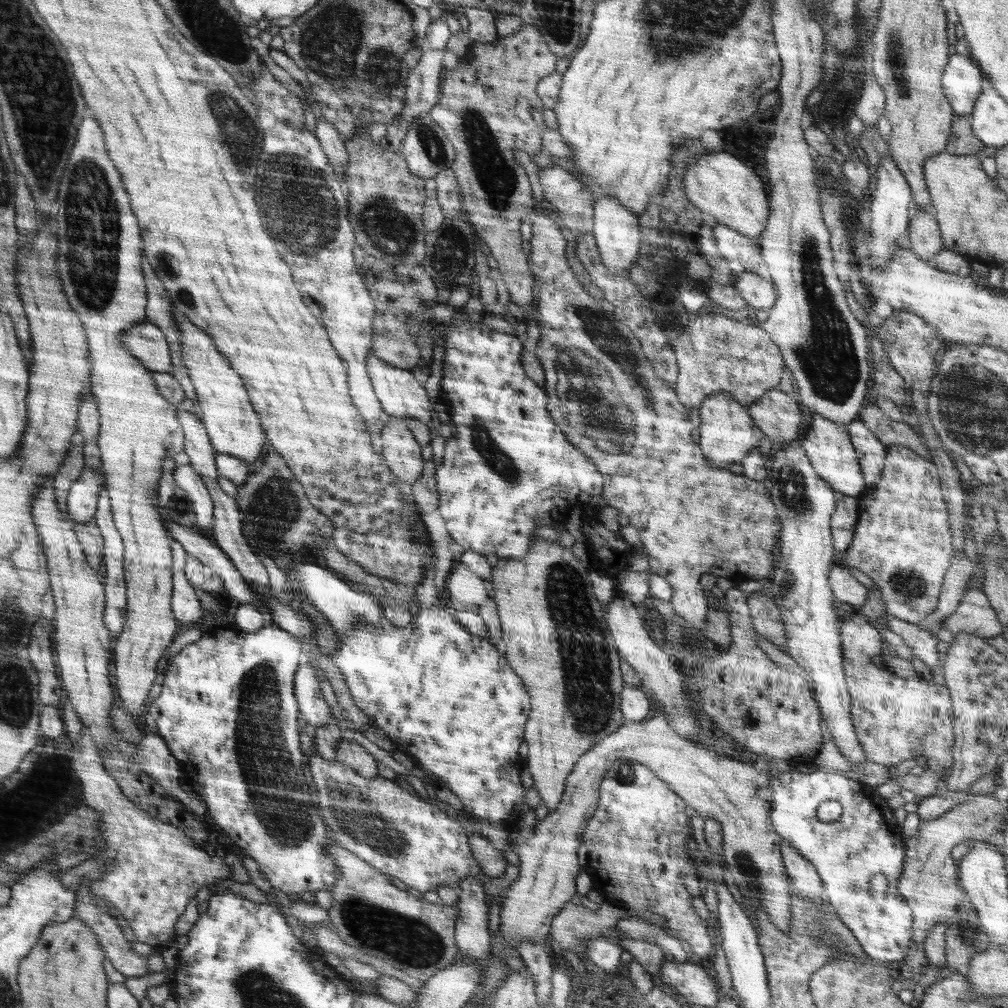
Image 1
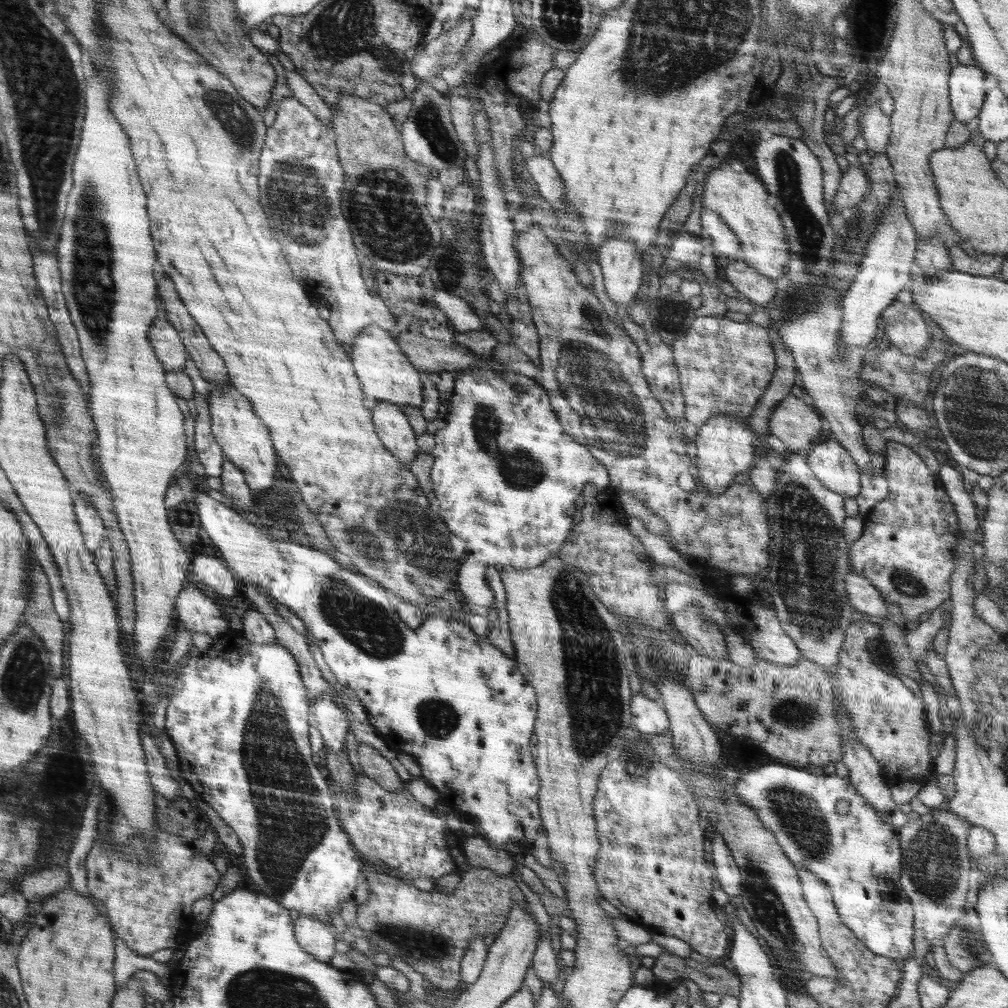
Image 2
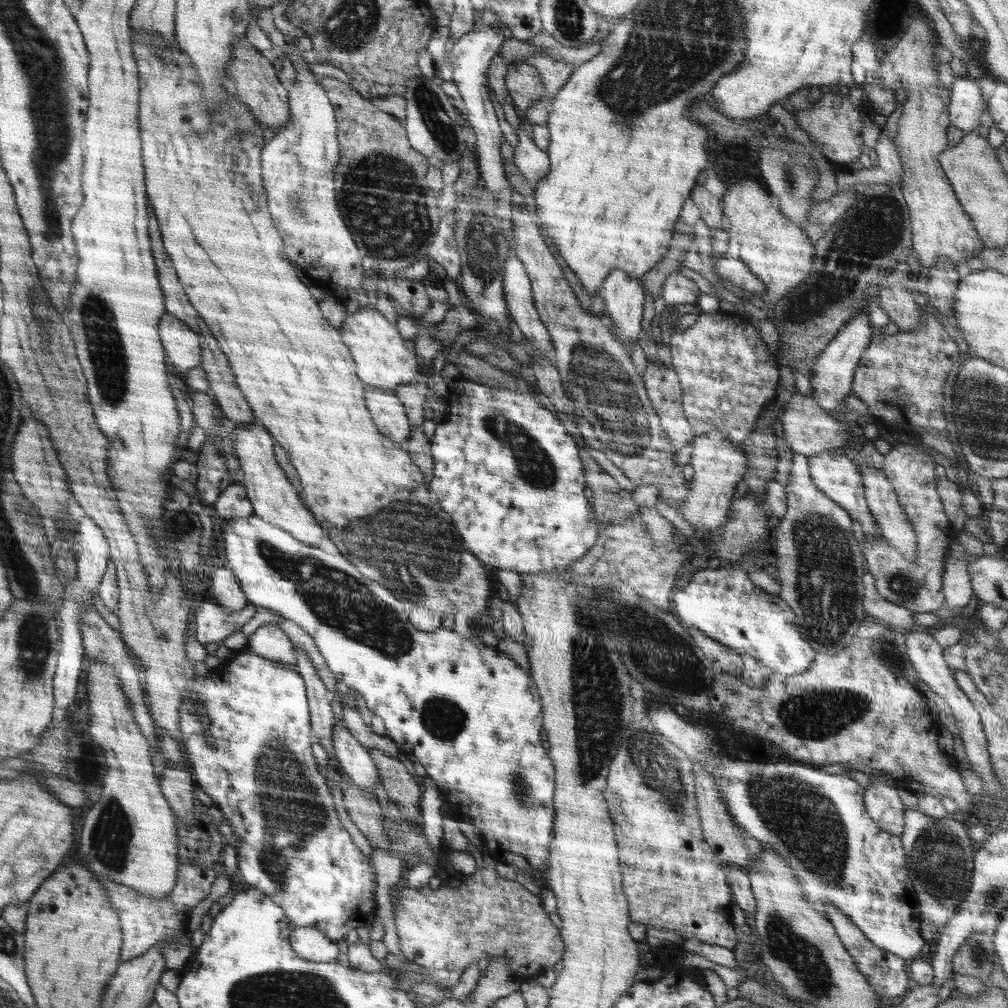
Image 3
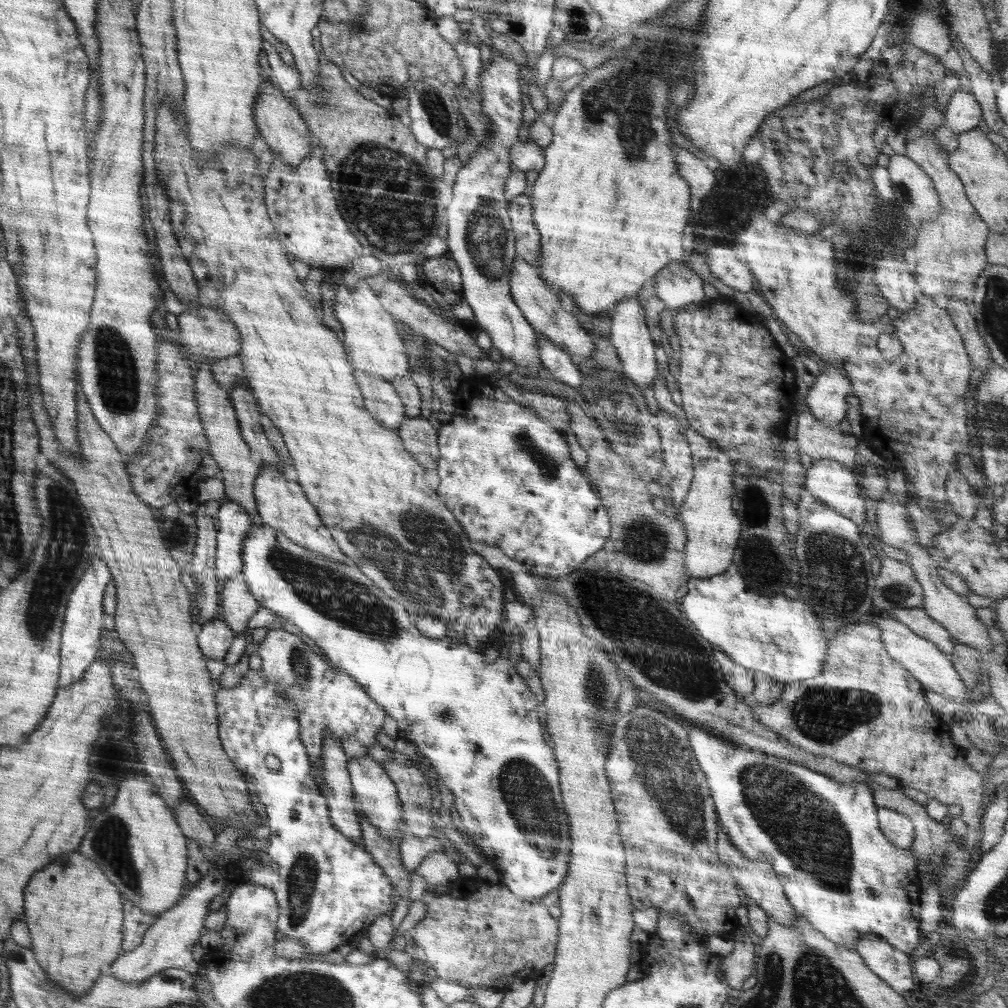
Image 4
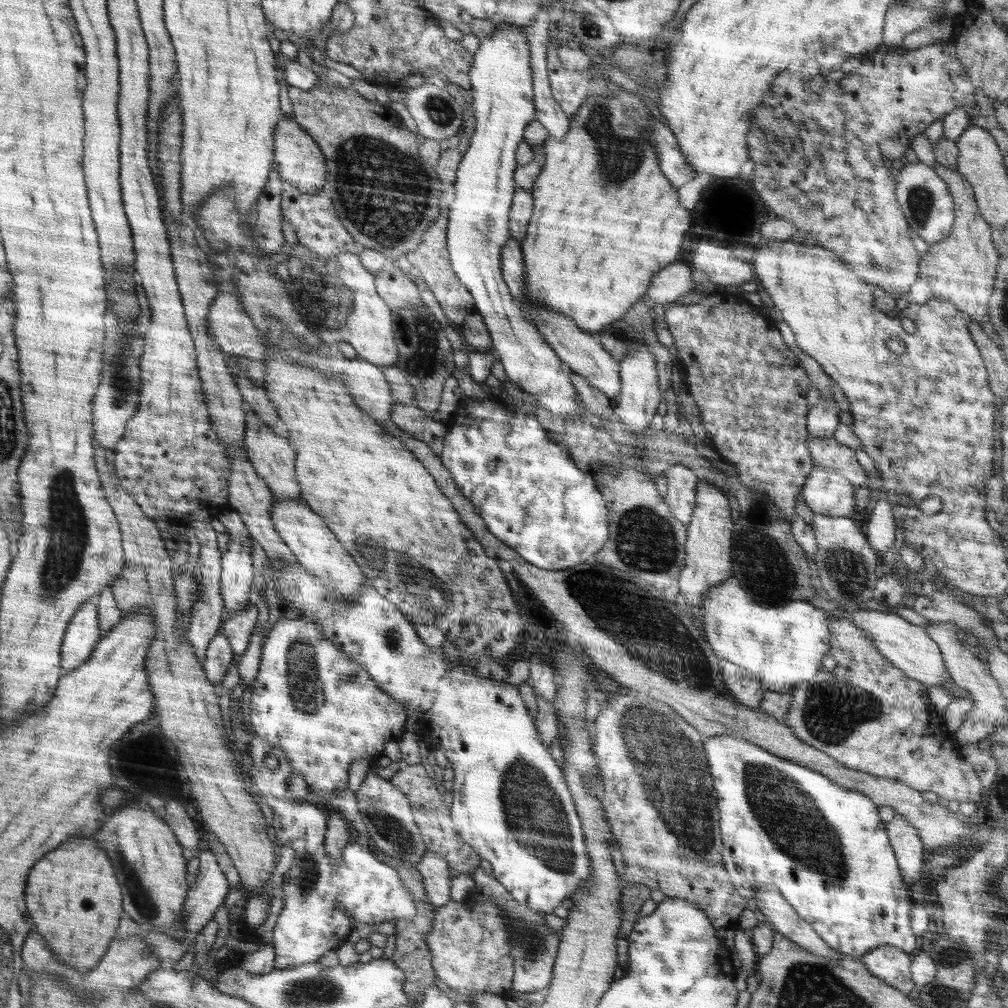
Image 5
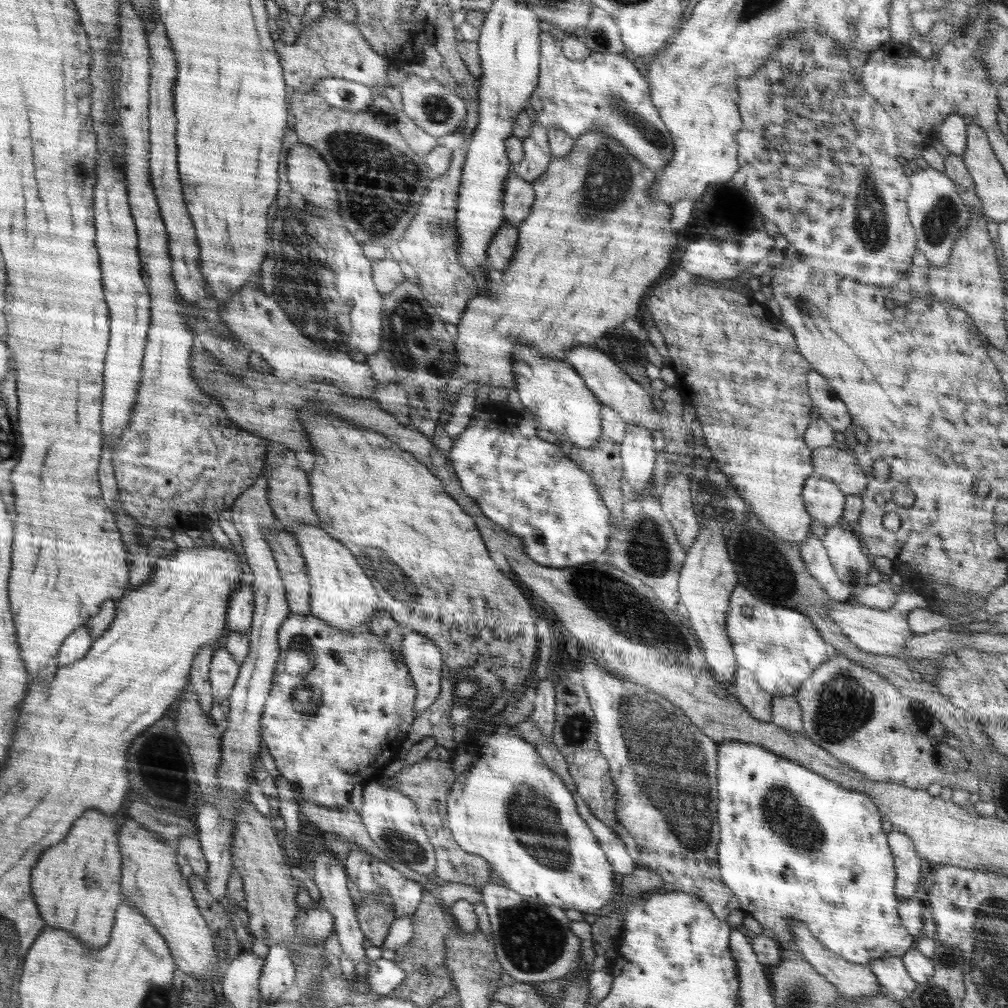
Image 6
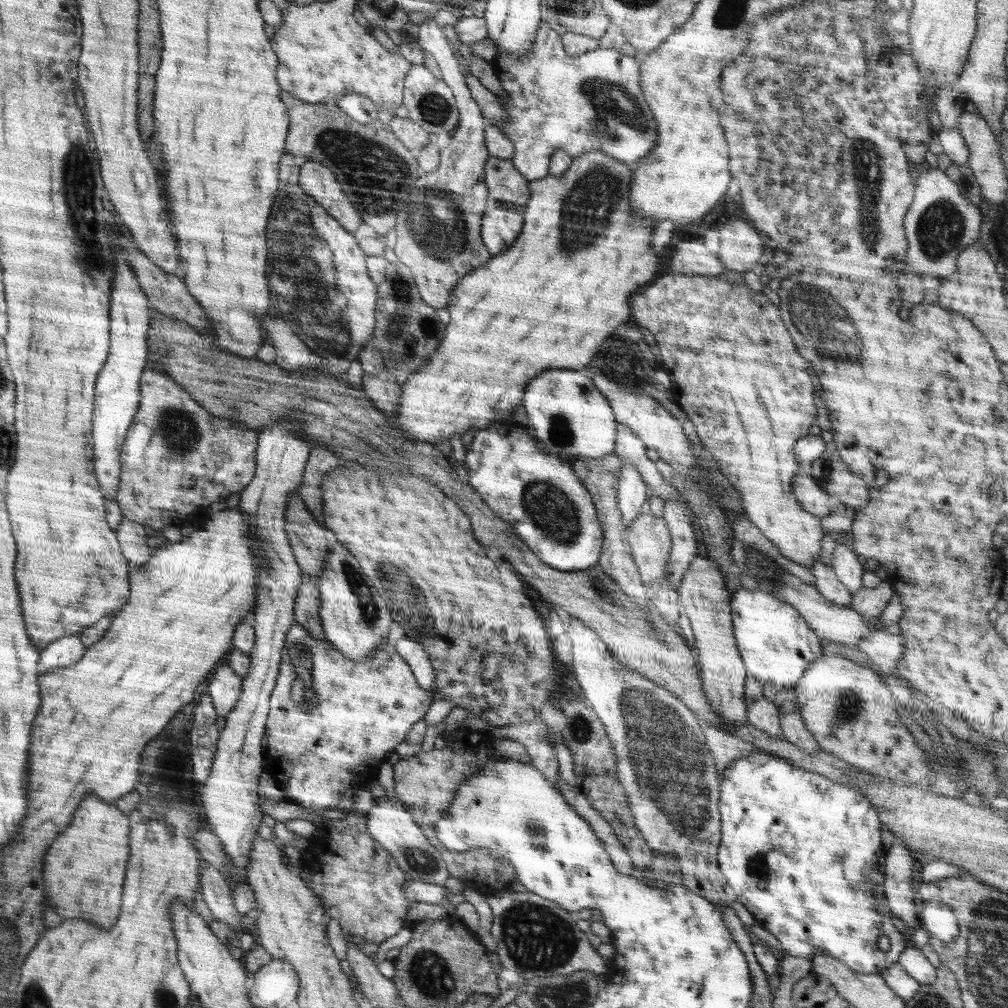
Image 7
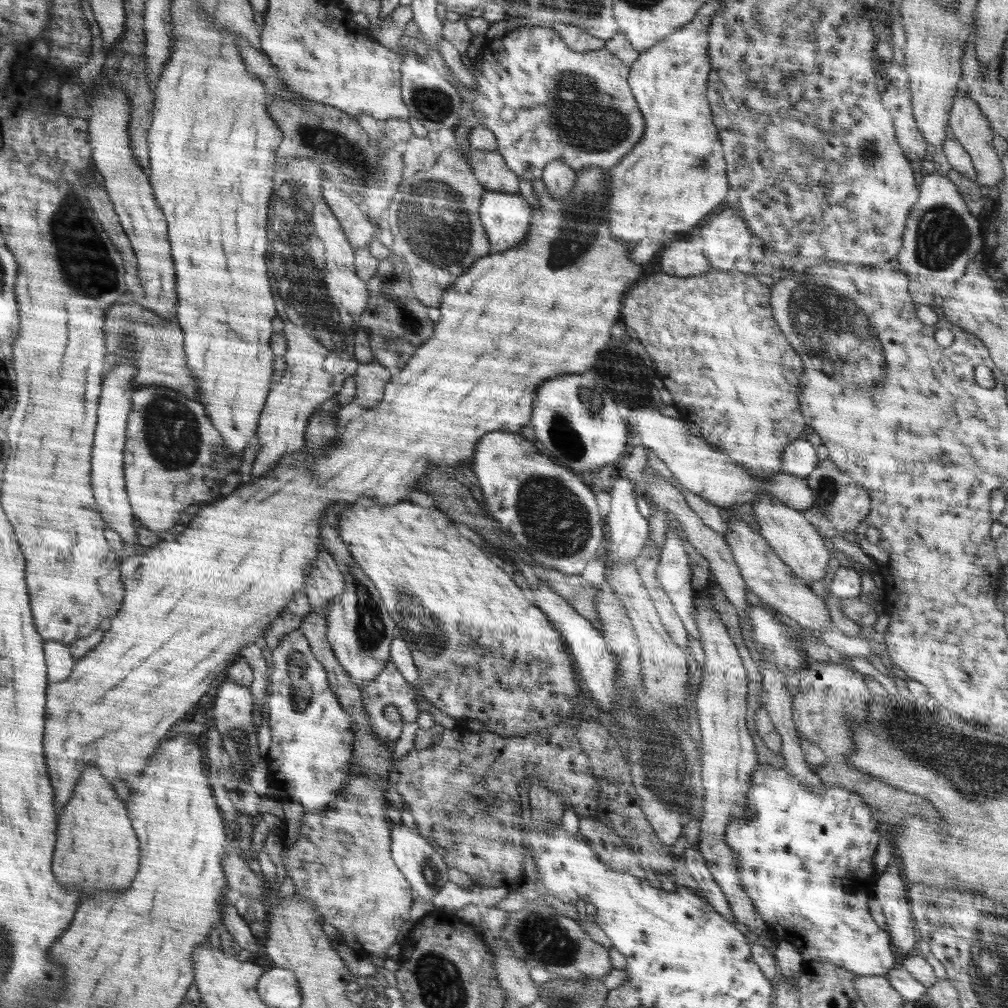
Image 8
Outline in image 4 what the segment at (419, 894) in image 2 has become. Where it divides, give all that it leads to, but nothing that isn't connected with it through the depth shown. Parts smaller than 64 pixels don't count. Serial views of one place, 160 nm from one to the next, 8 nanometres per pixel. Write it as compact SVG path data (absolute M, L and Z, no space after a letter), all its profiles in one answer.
M478 880L478 888L473 893L467 895L451 894L447 889L439 892L426 893L423 896L426 905L426 914L424 918L408 934L409 941L412 941L420 952L420 957L428 963L435 971L438 977L448 982L458 983L466 988L488 987L497 990L504 990L510 987L514 980L524 976L531 976L532 971L536 971L536 976L543 970L550 968L555 961L555 950L559 940L559 925L550 913L548 905L541 899L527 901L517 897L506 885L500 883L490 883Z

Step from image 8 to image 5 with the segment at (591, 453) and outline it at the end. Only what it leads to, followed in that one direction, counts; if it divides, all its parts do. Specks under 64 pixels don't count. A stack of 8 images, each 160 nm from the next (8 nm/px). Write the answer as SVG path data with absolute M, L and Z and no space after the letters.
M511 22L496 25L498 29L490 37L481 40L479 50L473 55L469 76L476 126L470 145L461 158L456 173L456 183L454 184L456 200L450 206L452 212L448 211L448 216L452 216L452 220L448 220L447 224L447 248L456 276L470 290L475 299L475 312L482 314L482 319L487 324L492 342L495 342L494 352L502 362L508 380L516 383L524 392L534 396L541 410L546 409L566 420L580 419L584 416L579 414L579 407L576 404L577 392L570 382L571 370L558 358L556 352L545 342L535 326L522 318L518 306L514 306L515 297L508 294L501 268L501 252L504 251L504 246L507 246L508 238L511 235L511 228L508 228L508 222L510 222L508 214L511 214L510 204L513 203L517 187L515 171L519 166L515 154L519 144L524 140L527 124L535 120L530 53L527 37L523 36L522 27Z

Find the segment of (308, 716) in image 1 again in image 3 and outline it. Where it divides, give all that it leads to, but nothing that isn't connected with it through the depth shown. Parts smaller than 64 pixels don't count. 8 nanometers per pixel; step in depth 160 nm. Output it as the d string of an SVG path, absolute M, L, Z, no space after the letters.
M337 720L332 729L334 756L339 762L342 775L348 777L364 792L374 793L379 780L379 769L369 750L361 745L344 722Z

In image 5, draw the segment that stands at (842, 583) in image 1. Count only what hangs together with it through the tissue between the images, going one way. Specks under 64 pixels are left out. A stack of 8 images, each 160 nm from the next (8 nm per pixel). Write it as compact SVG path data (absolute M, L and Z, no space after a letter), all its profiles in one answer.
M930 622L925 627L926 634L940 647L947 671L955 685L966 689L973 700L972 708L966 713L965 719L955 732L954 739L959 745L979 743L998 727L998 720L1006 721L1006 701L1000 692L1000 686L991 675L986 660L973 648L964 648L958 638L958 627L953 622Z

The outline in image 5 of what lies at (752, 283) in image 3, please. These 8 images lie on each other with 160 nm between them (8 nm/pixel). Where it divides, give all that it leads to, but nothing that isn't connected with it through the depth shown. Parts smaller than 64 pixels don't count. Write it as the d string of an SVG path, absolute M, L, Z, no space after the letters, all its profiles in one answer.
M700 240L695 242L692 269L701 270L715 284L724 286L744 284L756 278L750 262L743 262L728 247L717 242Z

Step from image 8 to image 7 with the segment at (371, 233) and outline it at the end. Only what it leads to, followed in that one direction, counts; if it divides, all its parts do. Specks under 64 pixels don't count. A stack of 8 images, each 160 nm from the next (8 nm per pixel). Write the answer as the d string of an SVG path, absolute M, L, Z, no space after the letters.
M305 159L300 163L299 185L306 194L314 197L348 231L354 232L363 223L362 216L348 204L335 173L318 161Z

